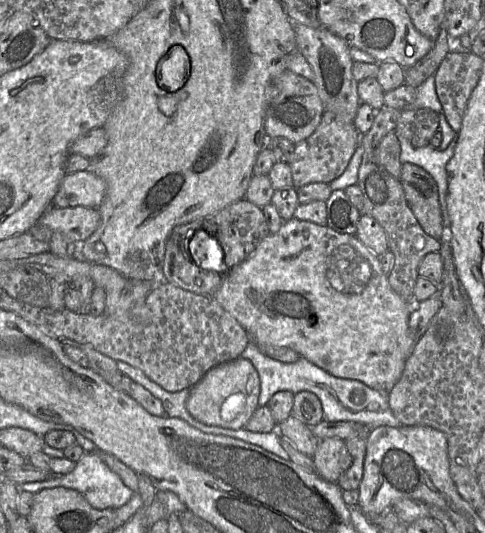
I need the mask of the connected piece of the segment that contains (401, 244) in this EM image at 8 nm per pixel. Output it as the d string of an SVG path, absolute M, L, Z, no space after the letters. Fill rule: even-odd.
M383 107L375 112L371 128L360 138L363 156L356 185L364 198L361 215L373 217L383 227L388 239L388 250L395 258L394 267L388 274L389 284L405 302L414 304L414 287L419 277L419 264L425 255L440 253L441 242L424 232L406 201L400 180L390 175L376 157L376 149L381 139L389 132L394 132L400 112L399 109L389 107Z

